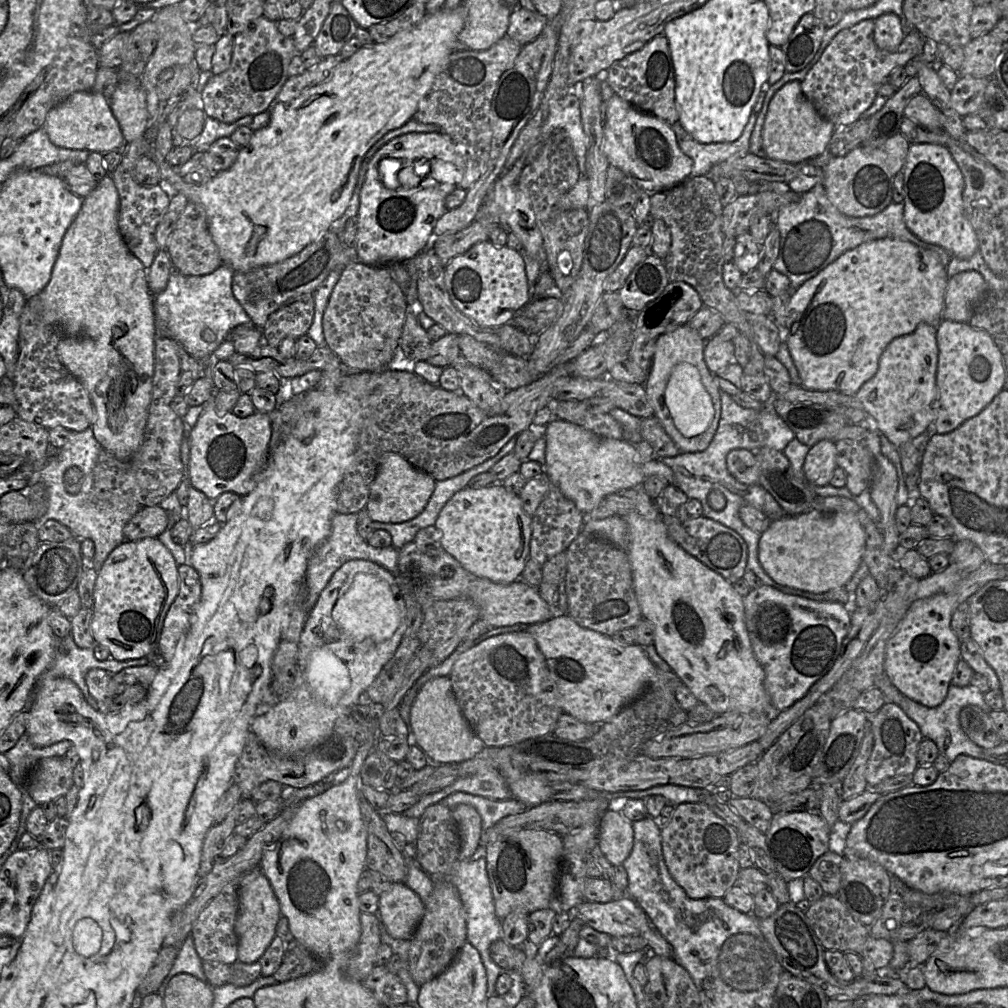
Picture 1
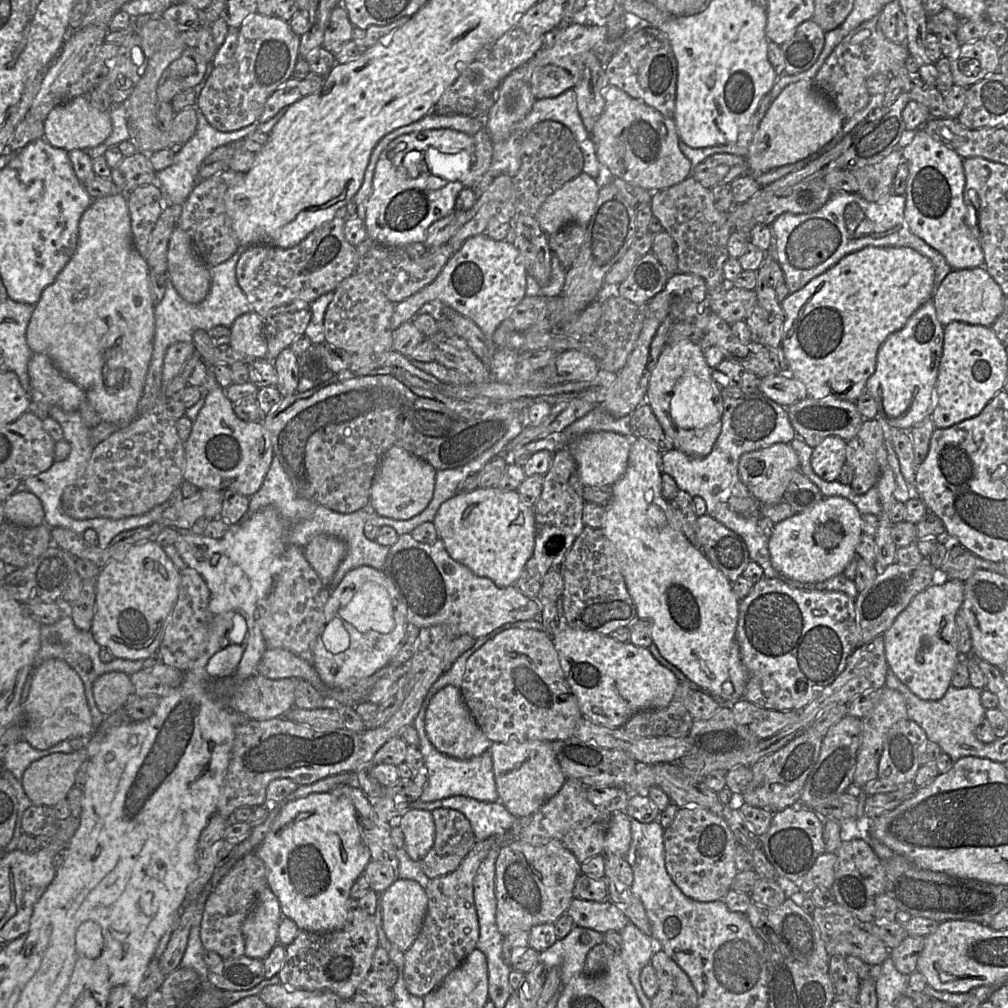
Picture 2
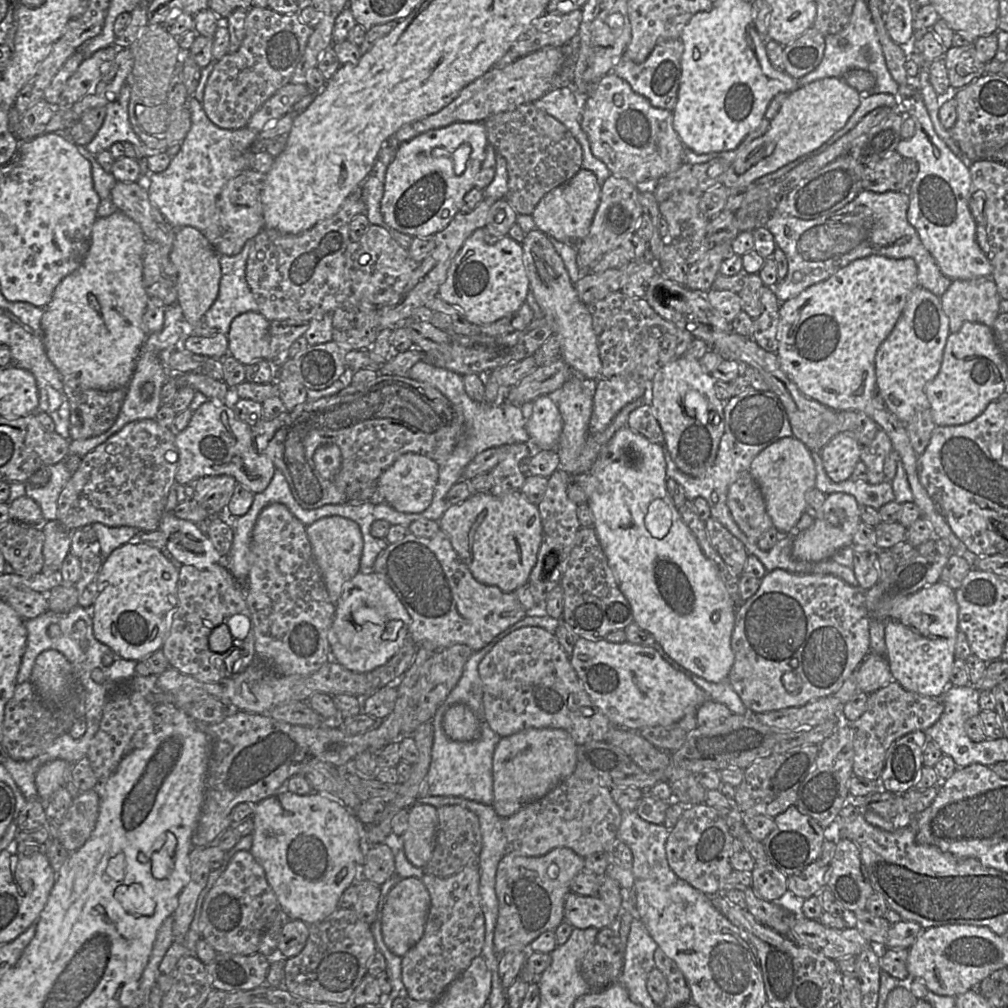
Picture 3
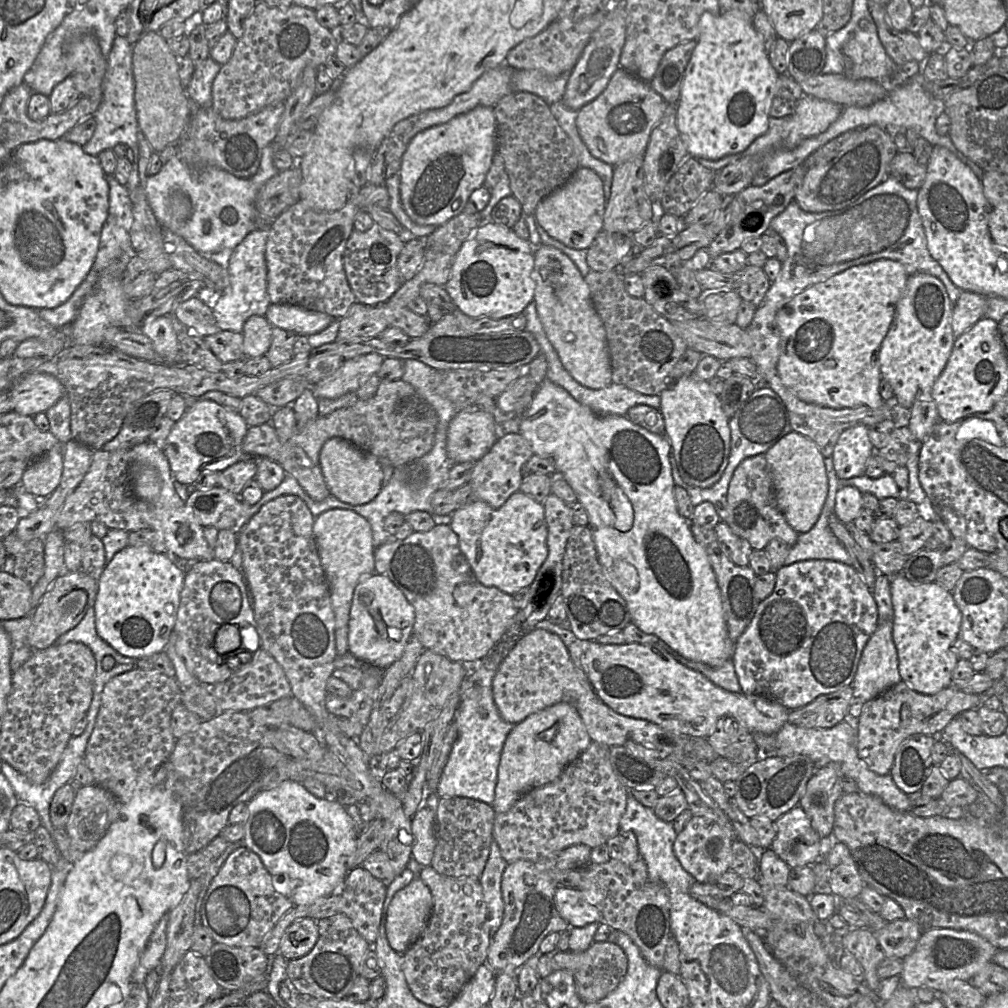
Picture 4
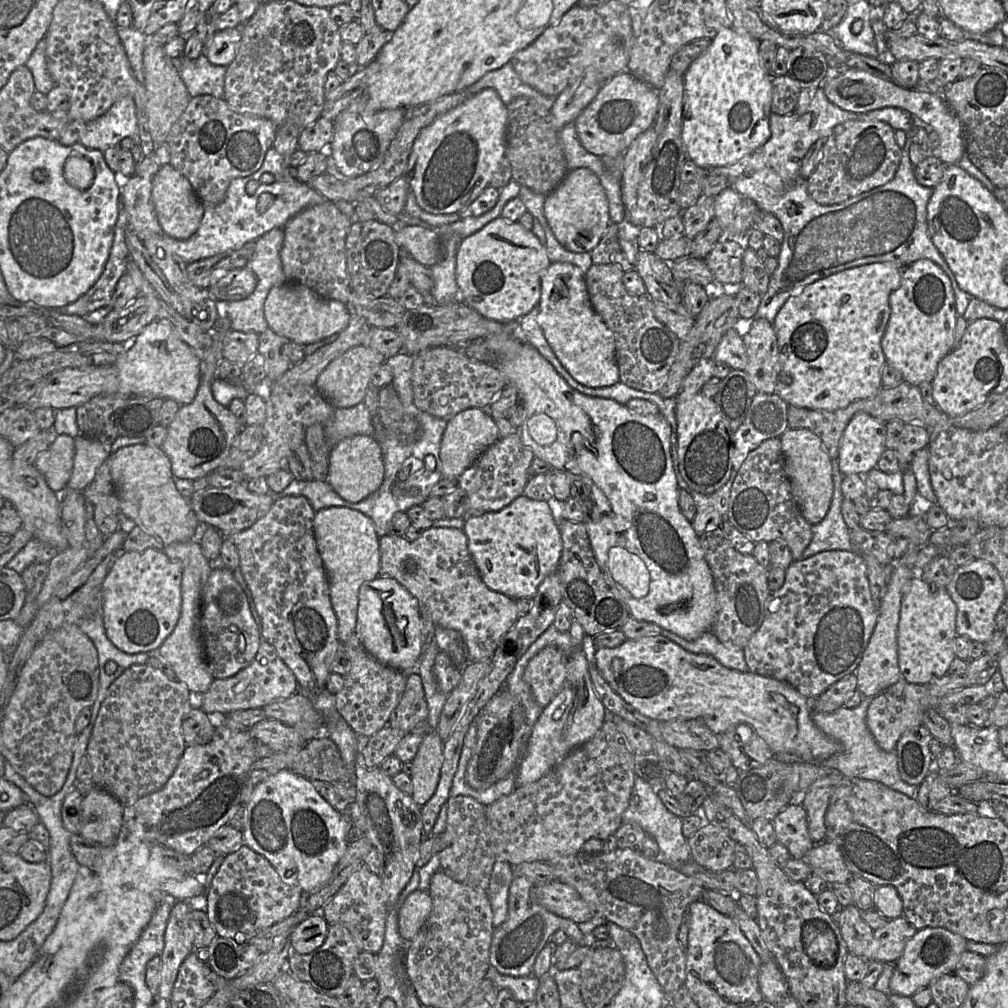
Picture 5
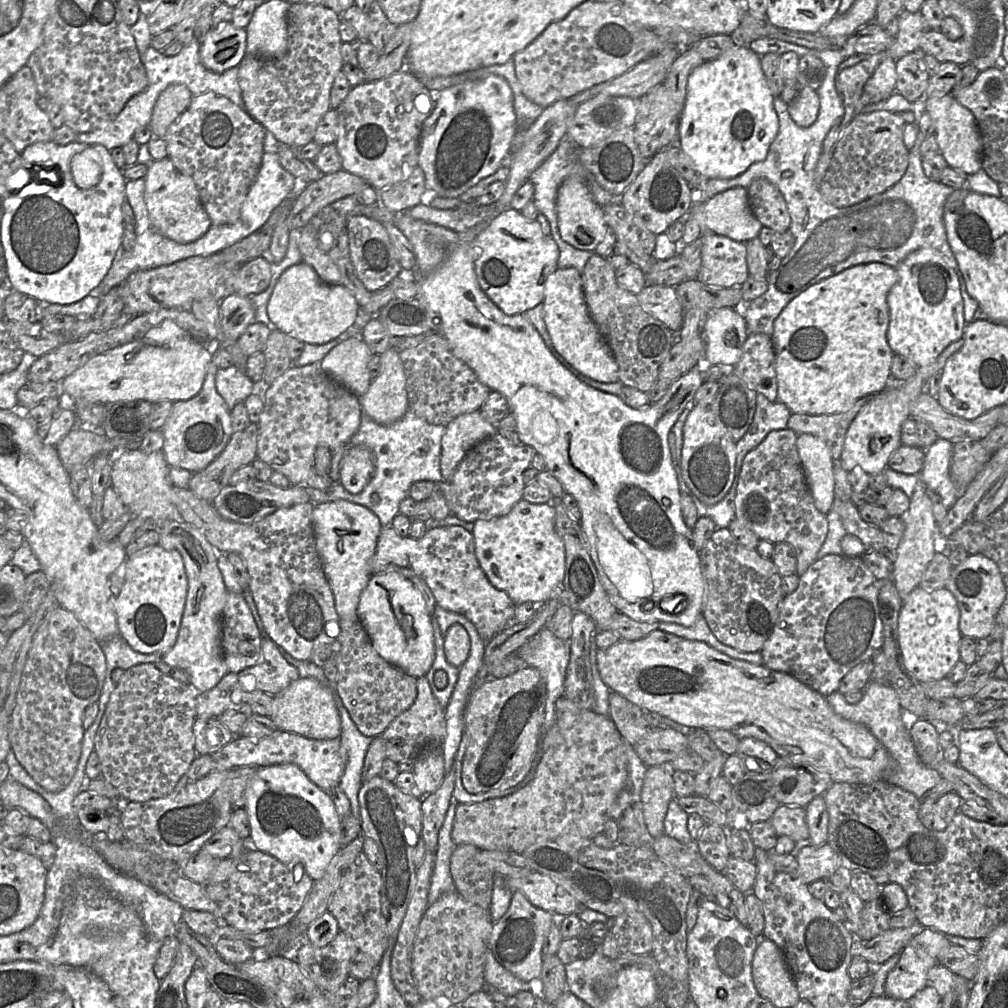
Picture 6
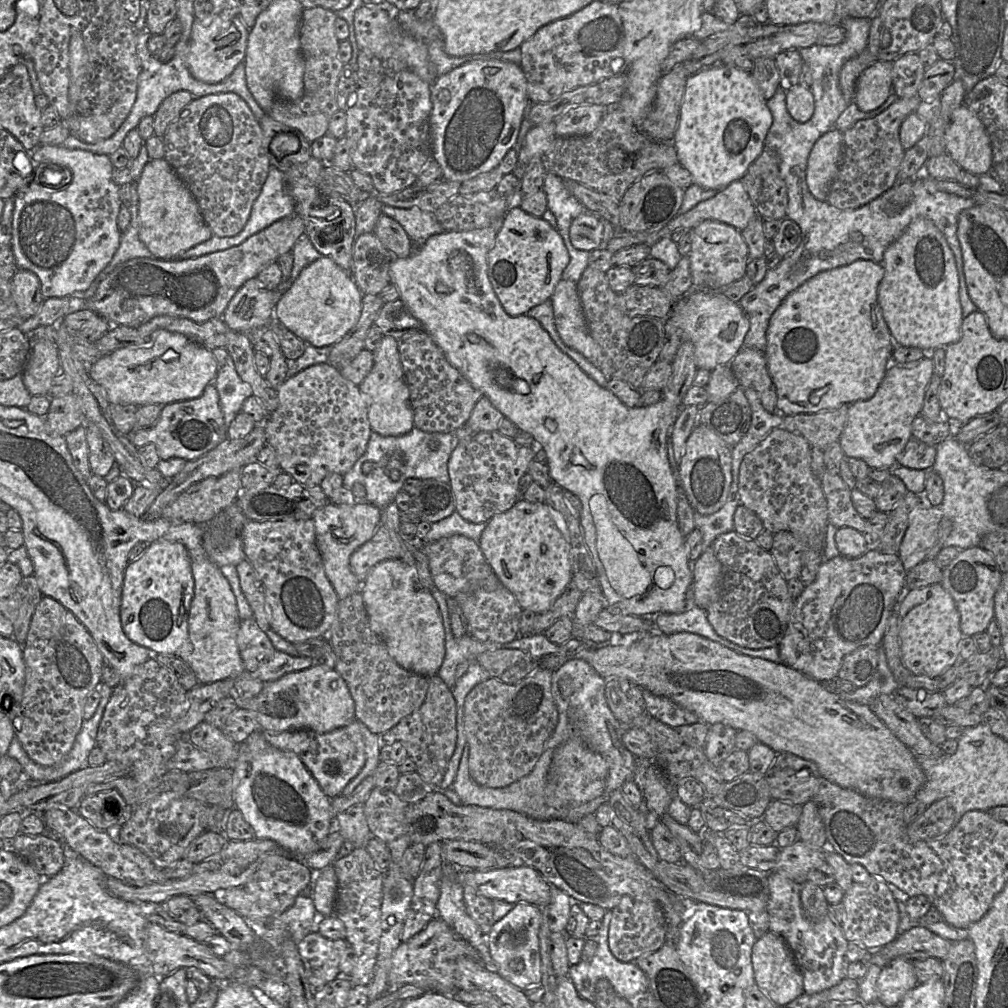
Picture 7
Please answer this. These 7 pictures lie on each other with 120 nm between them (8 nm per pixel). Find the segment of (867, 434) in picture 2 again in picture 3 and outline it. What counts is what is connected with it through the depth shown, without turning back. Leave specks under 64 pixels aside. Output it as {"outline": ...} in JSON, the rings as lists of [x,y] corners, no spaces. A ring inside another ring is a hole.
{"outline":[[[879,429],[870,444],[862,446],[860,461],[867,469],[867,483],[877,485],[885,481],[884,462],[893,451],[887,434]]]}

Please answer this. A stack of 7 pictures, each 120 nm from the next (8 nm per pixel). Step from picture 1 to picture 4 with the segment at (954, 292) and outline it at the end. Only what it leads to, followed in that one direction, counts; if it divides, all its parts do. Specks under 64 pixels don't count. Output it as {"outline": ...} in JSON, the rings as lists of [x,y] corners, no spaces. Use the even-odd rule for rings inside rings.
{"outline":[[[961,292],[952,308],[951,325],[954,340],[985,316],[987,297],[975,292]]]}

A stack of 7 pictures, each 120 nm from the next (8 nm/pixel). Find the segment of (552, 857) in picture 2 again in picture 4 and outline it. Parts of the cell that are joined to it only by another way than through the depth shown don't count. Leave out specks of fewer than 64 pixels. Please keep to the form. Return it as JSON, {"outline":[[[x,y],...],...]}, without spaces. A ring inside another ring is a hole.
{"outline":[[[577,844],[545,861],[519,860],[508,863],[501,880],[503,919],[491,940],[484,965],[495,973],[518,971],[531,957],[539,955],[539,946],[548,934],[570,931],[572,927],[559,915],[555,906],[554,895],[558,885],[554,880],[554,871],[582,868],[589,863],[591,852],[589,846]]]}

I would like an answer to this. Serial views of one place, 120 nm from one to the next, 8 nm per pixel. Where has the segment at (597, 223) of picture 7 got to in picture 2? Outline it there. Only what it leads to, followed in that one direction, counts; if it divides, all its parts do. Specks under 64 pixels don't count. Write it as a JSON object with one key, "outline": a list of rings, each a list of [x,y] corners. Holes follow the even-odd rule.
{"outline":[[[581,172],[552,193],[535,215],[541,229],[552,235],[570,223],[587,226],[593,214],[599,187],[595,179]]]}

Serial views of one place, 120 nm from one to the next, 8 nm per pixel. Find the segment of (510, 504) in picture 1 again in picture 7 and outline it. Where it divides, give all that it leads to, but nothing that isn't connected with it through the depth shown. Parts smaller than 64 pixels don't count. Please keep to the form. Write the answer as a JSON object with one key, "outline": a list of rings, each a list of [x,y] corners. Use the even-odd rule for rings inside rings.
{"outline":[[[521,497],[509,510],[493,516],[487,523],[479,540],[482,553],[500,582],[516,598],[523,610],[535,614],[548,611],[572,580],[570,542],[568,530],[562,533],[547,503],[532,503]]]}

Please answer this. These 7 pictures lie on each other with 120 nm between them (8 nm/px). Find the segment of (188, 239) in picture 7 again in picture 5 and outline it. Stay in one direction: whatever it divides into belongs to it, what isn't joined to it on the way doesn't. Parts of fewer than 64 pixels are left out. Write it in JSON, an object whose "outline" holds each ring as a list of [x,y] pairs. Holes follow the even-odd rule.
{"outline":[[[171,164],[162,165],[152,177],[152,203],[157,220],[163,231],[176,239],[188,239],[199,228],[204,207],[186,177],[176,171]]]}

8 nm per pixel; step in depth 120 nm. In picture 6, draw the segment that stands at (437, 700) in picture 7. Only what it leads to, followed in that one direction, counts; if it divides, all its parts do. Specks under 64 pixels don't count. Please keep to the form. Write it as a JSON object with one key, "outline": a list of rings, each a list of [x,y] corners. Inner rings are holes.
{"outline":[[[421,676],[417,678],[417,697],[414,703],[389,724],[381,737],[387,742],[397,738],[403,739],[419,750],[428,744],[443,743],[445,736],[445,709],[434,697],[427,678]]]}

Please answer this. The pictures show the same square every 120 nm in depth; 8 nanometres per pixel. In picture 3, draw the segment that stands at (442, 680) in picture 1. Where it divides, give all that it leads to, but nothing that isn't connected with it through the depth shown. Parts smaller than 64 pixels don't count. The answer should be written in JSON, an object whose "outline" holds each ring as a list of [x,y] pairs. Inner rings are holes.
{"outline":[[[455,704],[445,711],[442,727],[446,736],[454,741],[468,742],[480,735],[478,718],[464,704]]]}

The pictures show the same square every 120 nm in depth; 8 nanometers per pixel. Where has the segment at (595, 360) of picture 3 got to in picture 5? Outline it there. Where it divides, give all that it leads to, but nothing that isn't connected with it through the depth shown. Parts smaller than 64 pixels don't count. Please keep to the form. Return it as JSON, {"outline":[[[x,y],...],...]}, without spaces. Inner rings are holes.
{"outline":[[[550,263],[541,277],[538,307],[548,344],[576,381],[591,388],[607,387],[620,381],[613,333],[593,308],[584,274],[577,265]]]}

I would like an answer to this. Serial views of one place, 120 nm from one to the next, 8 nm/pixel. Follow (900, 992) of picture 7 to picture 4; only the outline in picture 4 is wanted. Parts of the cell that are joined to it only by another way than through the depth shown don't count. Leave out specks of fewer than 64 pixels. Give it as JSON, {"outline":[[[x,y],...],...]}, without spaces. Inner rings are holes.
{"outline":[[[951,928],[922,931],[913,951],[903,959],[901,984],[910,989],[927,987],[936,993],[946,992],[954,985],[969,983],[976,973],[992,961],[997,950],[974,932]]]}

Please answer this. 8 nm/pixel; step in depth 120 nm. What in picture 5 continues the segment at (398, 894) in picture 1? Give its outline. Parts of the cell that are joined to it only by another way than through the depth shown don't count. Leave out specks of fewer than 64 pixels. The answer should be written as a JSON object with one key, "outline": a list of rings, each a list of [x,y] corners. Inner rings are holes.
{"outline":[[[417,889],[405,899],[398,914],[398,930],[405,942],[411,942],[428,919],[433,901],[428,891]]]}

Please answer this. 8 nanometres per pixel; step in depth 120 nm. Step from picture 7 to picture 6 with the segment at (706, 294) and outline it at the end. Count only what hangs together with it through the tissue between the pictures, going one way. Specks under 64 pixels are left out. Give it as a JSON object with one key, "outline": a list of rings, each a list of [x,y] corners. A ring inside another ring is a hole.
{"outline":[[[723,307],[709,311],[704,326],[703,360],[709,365],[734,367],[747,337],[746,320],[736,310]]]}

